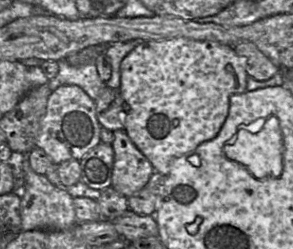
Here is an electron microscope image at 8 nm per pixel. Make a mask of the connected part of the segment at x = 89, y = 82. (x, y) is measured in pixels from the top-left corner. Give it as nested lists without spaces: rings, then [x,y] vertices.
[[[61,59],[58,60],[58,66],[57,75],[47,82],[51,91],[62,85],[76,85],[95,101],[106,86],[105,82],[100,79],[94,63],[72,66],[65,59]]]

